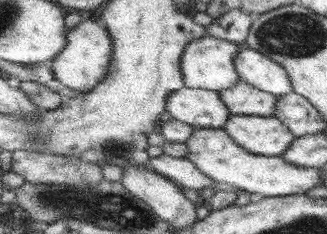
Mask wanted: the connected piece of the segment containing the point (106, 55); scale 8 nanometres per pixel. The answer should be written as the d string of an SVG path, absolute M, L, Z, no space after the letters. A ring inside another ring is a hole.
M84 21L69 33L67 48L53 61L56 78L76 92L89 92L109 77L113 65L113 37L101 21Z

